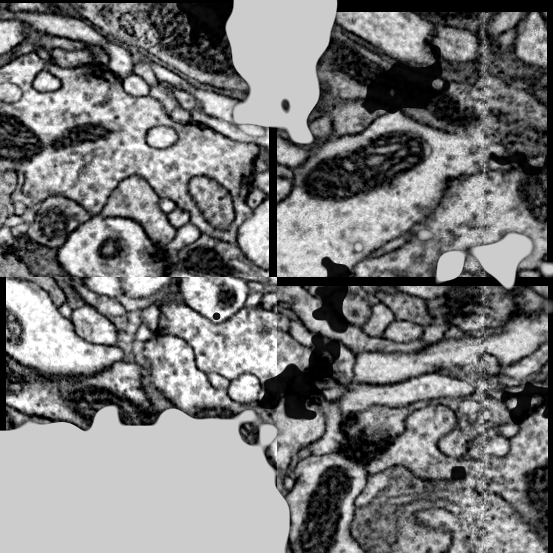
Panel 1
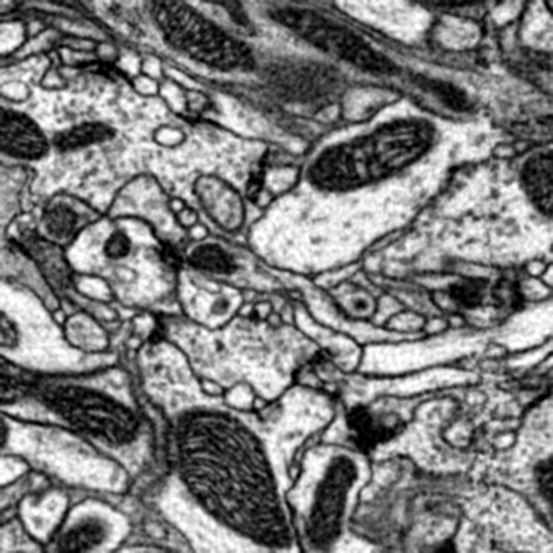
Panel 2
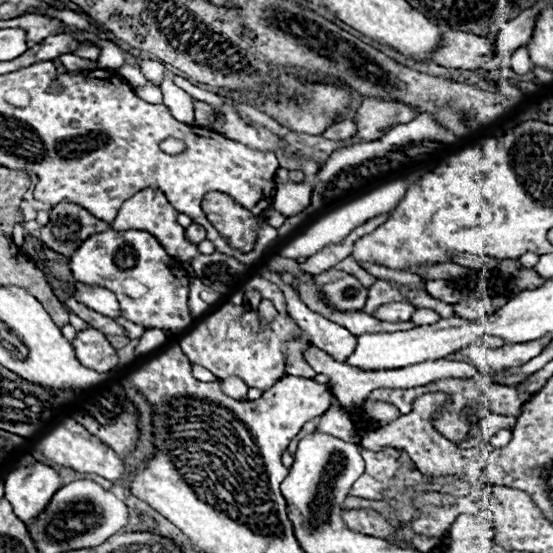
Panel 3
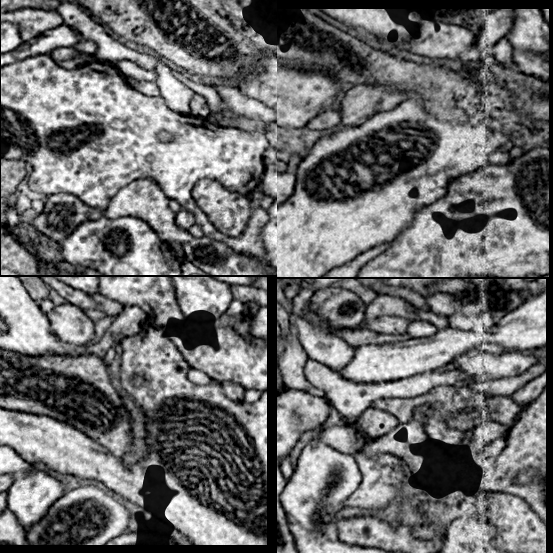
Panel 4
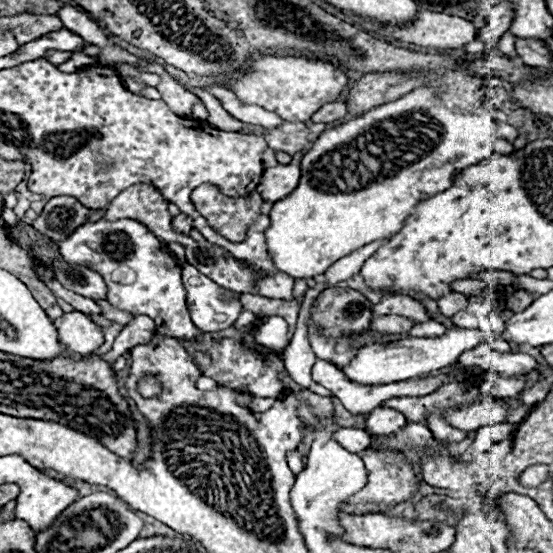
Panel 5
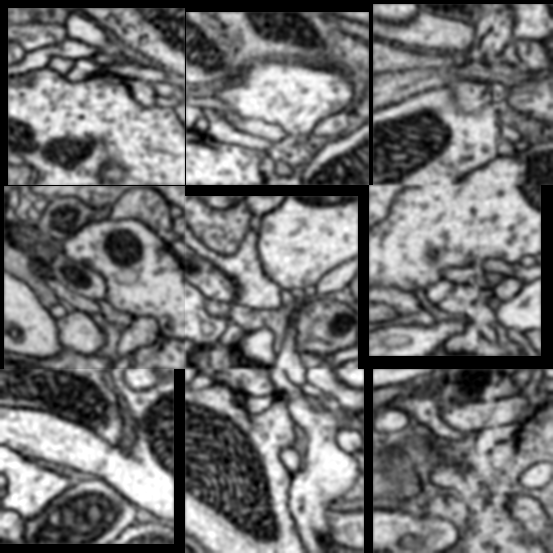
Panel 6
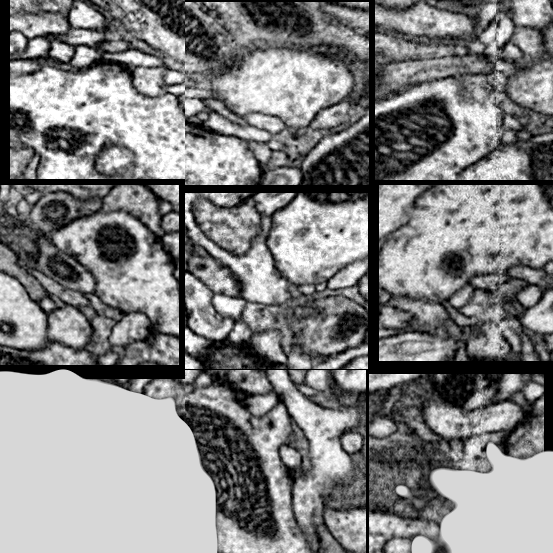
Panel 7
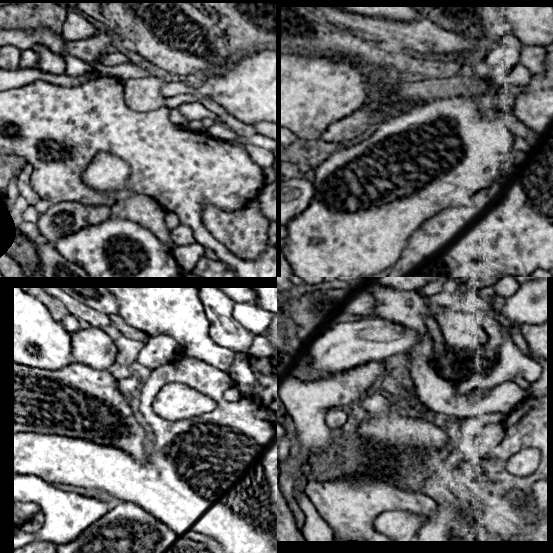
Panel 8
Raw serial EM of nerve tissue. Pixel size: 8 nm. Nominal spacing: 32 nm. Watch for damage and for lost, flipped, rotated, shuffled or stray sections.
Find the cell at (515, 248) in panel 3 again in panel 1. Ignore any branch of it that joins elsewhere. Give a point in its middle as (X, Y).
(496, 223)

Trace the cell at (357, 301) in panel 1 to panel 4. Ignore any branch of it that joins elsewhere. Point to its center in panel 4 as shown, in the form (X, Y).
(343, 308)

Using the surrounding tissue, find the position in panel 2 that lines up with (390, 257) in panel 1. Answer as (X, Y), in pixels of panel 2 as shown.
(396, 246)

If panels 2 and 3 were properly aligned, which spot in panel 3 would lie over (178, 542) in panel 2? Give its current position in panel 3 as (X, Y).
(172, 533)

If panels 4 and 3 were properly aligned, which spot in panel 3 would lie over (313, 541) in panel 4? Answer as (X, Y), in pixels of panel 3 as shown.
(315, 530)

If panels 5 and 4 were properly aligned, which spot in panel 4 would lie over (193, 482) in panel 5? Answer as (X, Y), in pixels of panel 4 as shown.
(183, 474)

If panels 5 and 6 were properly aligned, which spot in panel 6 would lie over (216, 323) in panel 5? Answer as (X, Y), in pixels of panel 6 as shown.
(205, 334)

